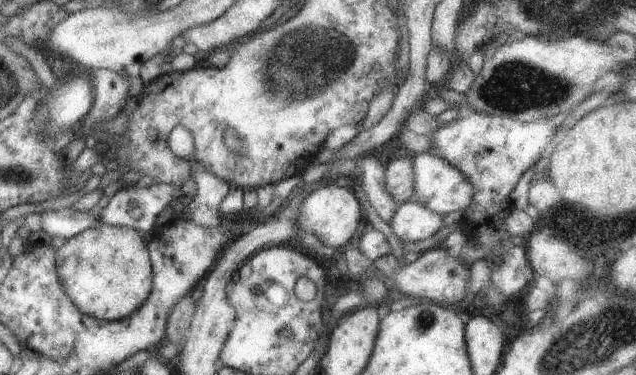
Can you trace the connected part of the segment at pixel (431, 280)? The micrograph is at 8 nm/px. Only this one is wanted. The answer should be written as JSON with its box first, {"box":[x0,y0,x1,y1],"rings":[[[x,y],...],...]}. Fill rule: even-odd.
{"box":[391,246,472,305],"rings":[[[439,246],[421,252],[419,258],[412,264],[402,266],[398,274],[391,276],[394,279],[396,290],[400,290],[400,295],[412,294],[440,305],[462,302],[462,298],[468,292],[470,278],[472,278],[471,264],[462,262],[460,258],[455,257],[456,254],[453,254],[453,251],[453,249]]]}

